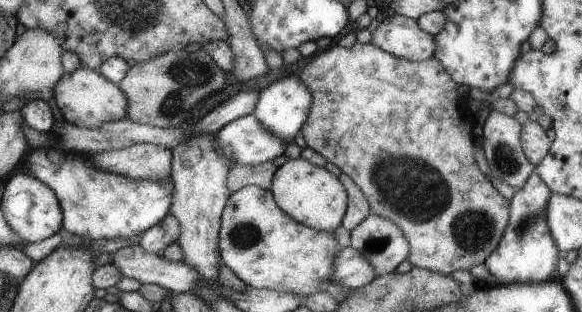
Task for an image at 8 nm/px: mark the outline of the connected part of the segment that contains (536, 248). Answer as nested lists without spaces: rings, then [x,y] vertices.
[[[535,169],[532,170],[522,187],[513,193],[509,201],[509,221],[504,235],[501,237],[497,247],[483,261],[489,273],[497,279],[497,283],[538,283],[552,279],[552,271],[554,271],[556,261],[558,261],[558,248],[552,234],[549,232],[549,226],[545,218],[546,202],[550,194],[549,186],[541,180]]]

